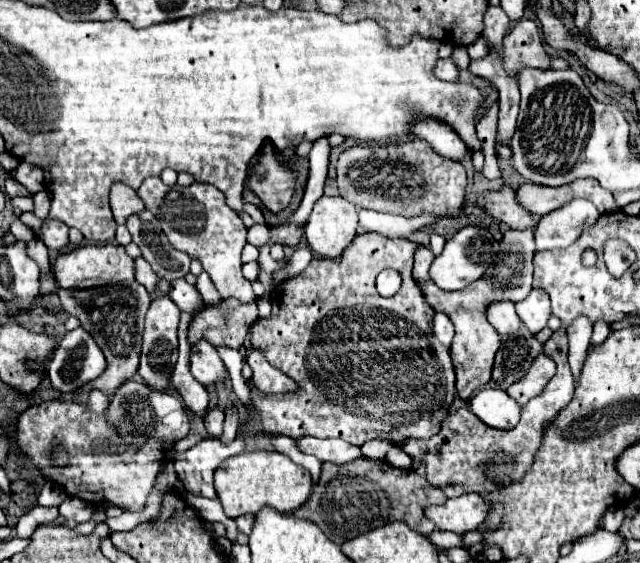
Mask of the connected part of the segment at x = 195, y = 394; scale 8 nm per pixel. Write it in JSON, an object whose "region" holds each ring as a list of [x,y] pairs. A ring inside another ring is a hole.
{"region":[[[181,312],[180,322],[178,326],[179,341],[179,360],[177,366],[173,370],[171,376],[171,384],[179,390],[179,394],[183,396],[185,406],[197,414],[197,416],[205,416],[207,414],[207,406],[209,406],[209,394],[205,390],[205,386],[201,386],[189,372],[189,348],[191,344],[188,342],[188,328],[193,316],[187,312]]]}

